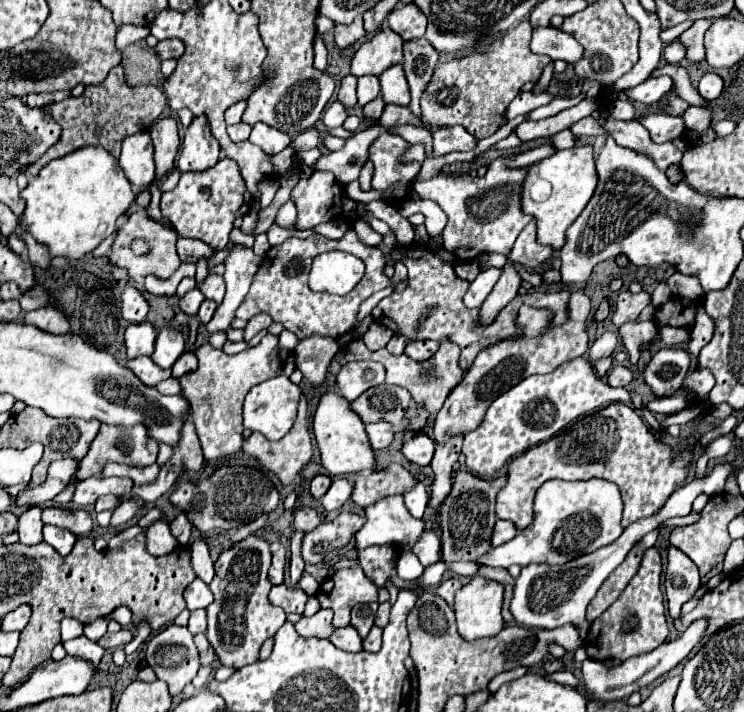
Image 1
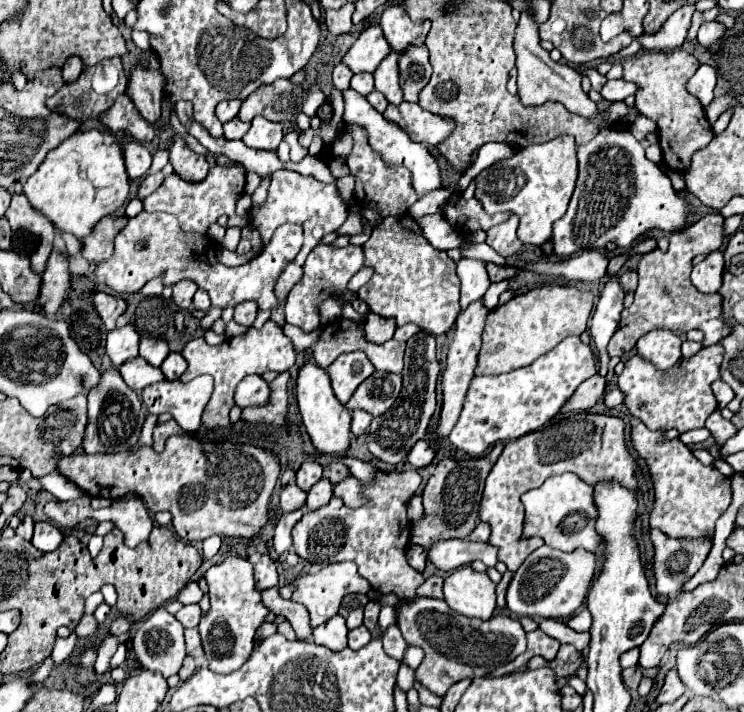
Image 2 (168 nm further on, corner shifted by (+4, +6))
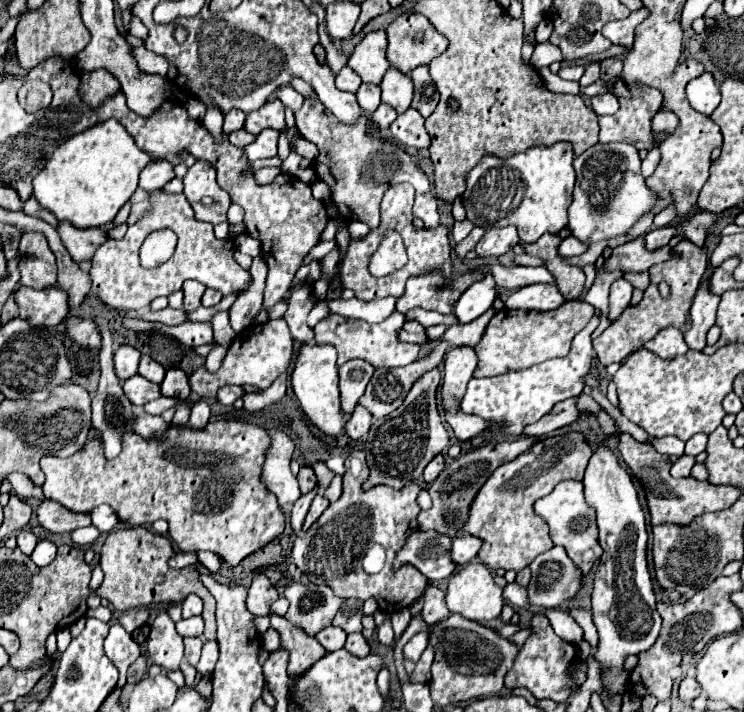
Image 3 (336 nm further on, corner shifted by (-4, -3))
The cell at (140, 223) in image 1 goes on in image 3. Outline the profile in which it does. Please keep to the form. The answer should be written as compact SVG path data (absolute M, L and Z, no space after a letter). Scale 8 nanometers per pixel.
M60 222L58 234L60 234L66 250L70 252L70 256L76 262L92 260L96 248L100 248L100 244L104 244L108 240L108 234L104 230L100 230L100 228L78 230L68 222Z

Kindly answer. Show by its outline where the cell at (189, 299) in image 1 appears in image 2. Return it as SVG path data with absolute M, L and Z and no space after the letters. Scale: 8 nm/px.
M182 279L180 283L176 283L172 287L172 299L174 299L174 303L178 307L182 307L182 309L188 309L192 305L192 297L194 297L196 289L198 289L198 285L192 279Z

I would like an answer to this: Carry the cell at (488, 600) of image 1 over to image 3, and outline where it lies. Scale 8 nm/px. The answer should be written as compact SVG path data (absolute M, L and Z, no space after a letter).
M470 562L450 576L446 604L450 612L462 614L468 620L490 622L500 618L504 598L502 588L494 584L486 566Z

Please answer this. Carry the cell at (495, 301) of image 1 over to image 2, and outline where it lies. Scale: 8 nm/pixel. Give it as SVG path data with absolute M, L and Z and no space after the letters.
M478 299L478 301L470 303L468 309L460 311L460 315L456 317L454 337L448 345L448 355L446 355L446 369L442 373L442 413L440 413L440 423L438 423L438 433L442 437L450 435L450 431L456 425L456 419L460 415L460 407L462 407L462 401L464 401L464 391L468 389L468 383L474 375L474 367L476 367L476 361L478 361L480 337L482 337L486 315L488 315L488 309Z

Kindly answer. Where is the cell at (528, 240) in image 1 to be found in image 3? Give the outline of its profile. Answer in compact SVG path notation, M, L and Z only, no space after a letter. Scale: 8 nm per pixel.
M512 226L506 228L488 228L482 240L476 246L476 252L480 258L496 258L506 252L512 252L512 248L520 244L518 232Z

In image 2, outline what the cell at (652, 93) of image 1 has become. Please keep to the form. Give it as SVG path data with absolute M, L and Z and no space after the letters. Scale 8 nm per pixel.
M616 79L616 81L608 81L602 89L600 89L600 95L614 103L614 101L624 101L628 95L634 95L636 93L636 87L632 87L632 83L624 81L624 79Z

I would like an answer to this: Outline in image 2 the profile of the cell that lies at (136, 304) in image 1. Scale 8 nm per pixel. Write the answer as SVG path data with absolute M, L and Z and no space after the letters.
M94 293L92 295L92 305L98 313L98 317L102 319L104 327L110 331L114 329L114 323L116 323L116 317L120 317L126 309L126 303L122 299L116 299L112 295L106 295L106 293Z

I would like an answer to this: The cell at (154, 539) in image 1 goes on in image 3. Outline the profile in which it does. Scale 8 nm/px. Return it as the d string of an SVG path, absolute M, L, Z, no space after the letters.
M44 500L36 514L40 526L48 532L72 532L76 528L84 528L92 524L88 512L72 512L54 500Z

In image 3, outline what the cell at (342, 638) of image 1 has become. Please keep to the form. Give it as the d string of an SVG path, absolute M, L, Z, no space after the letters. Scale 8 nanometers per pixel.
M328 626L316 634L316 640L326 648L326 652L334 652L334 650L344 648L346 632L338 626Z

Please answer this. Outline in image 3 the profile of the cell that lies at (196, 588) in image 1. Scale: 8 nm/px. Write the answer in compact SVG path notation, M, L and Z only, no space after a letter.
M190 594L184 604L182 604L182 618L190 618L190 616L198 616L202 612L202 606L204 602L200 600L200 596L196 594Z

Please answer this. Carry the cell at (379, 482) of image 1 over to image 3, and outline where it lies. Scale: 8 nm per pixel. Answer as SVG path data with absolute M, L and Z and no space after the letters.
M316 462L316 464L312 464L312 468L318 476L318 492L324 492L324 488L328 488L328 480L332 480L334 472L324 462Z

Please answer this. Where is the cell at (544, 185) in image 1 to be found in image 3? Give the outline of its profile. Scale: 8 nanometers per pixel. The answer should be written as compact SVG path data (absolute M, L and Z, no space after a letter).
M558 142L550 148L546 146L536 146L536 148L530 148L526 152L520 152L516 156L510 156L510 158L496 158L496 156L484 156L484 160L480 160L480 164L468 174L468 188L464 192L464 206L466 206L466 218L474 222L474 226L516 226L518 228L518 234L520 234L520 240L526 242L526 244L534 244L542 234L558 234L566 224L568 224L568 204L572 202L572 188L574 188L574 182L576 182L576 172L572 168L572 162L574 162L574 150L568 142Z

